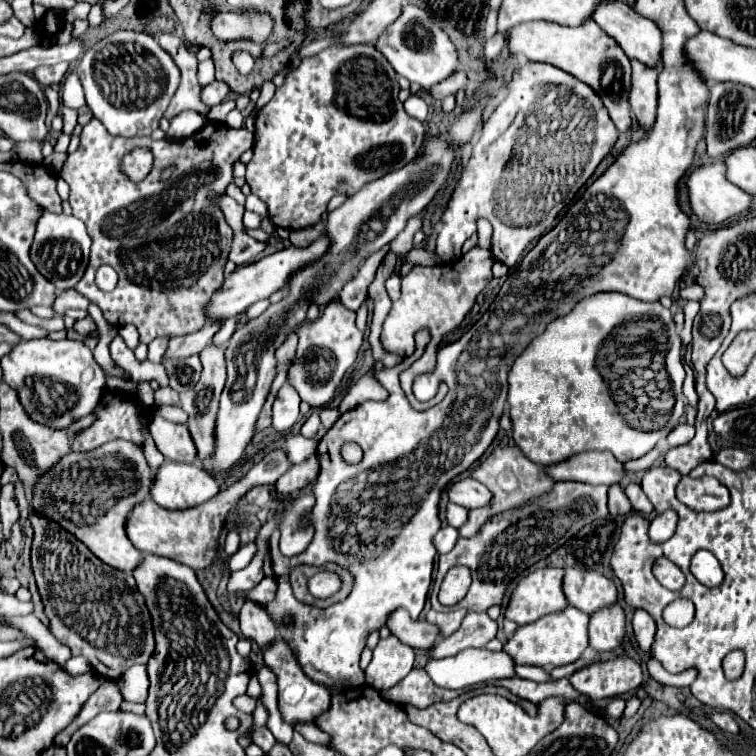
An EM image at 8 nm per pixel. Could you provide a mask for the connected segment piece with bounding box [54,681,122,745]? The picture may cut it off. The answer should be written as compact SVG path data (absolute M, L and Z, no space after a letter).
M104 681L104 683L98 687L98 691L84 703L82 713L72 721L72 725L68 725L60 735L56 735L54 741L56 741L58 745L62 745L62 739L70 739L70 735L72 735L78 727L82 727L84 723L88 723L94 715L98 715L98 713L102 713L102 711L118 711L120 703L122 703L122 695L120 695L120 691L116 689L116 685L114 685L112 681Z

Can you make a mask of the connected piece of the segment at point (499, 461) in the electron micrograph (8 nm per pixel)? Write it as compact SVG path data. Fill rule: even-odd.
M496 447L486 459L482 459L478 463L478 467L474 465L470 469L470 475L480 481L486 483L486 487L492 491L492 501L484 507L484 509L470 509L468 511L468 521L460 527L460 535L462 537L472 537L480 531L480 525L484 525L492 515L504 511L504 509L512 509L512 507L520 507L536 497L540 497L542 493L546 493L554 481L544 473L544 467L528 461L524 457L524 453L518 447Z

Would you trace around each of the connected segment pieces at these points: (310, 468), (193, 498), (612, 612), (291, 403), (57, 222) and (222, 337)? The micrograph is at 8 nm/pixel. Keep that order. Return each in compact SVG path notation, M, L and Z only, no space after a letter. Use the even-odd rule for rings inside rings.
M310 455L306 461L302 461L300 465L294 465L292 469L288 469L278 481L276 481L276 489L278 493L294 493L294 491L302 491L304 487L308 487L316 477L318 477L318 457Z
M164 461L152 481L152 499L164 509L190 509L206 503L220 491L220 485L202 467Z
M608 605L608 609L598 609L590 615L588 635L590 647L598 653L616 649L626 633L626 617L620 605Z
M284 383L272 405L272 427L276 427L278 431L288 431L300 417L298 405L300 405L298 393L294 391L292 385Z
M44 211L44 215L40 217L36 225L36 235L34 235L34 243L30 249L30 257L36 269L48 281L52 281L58 291L64 291L64 289L72 289L82 279L84 269L88 267L90 245L92 245L92 239L86 233L86 227L80 219L72 215L64 215L64 213L54 215L54 213Z
M234 318L227 319L222 328L214 335L212 344L226 346L237 328L237 321Z

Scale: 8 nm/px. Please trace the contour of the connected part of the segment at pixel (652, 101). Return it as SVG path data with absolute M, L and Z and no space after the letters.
M632 61L632 89L628 95L628 101L632 105L632 111L646 131L652 127L656 117L656 105L658 105L658 87L656 87L658 71L648 69L642 61Z

